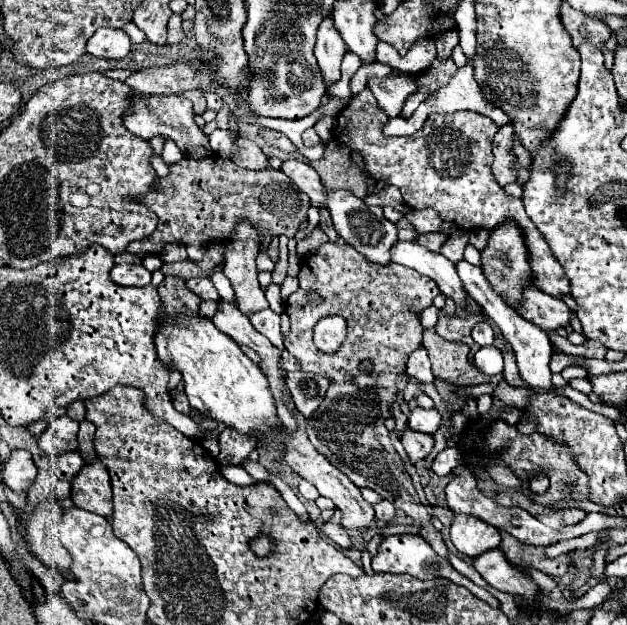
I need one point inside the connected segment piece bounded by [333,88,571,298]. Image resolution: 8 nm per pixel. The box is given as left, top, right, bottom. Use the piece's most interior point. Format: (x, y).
(446, 166)

